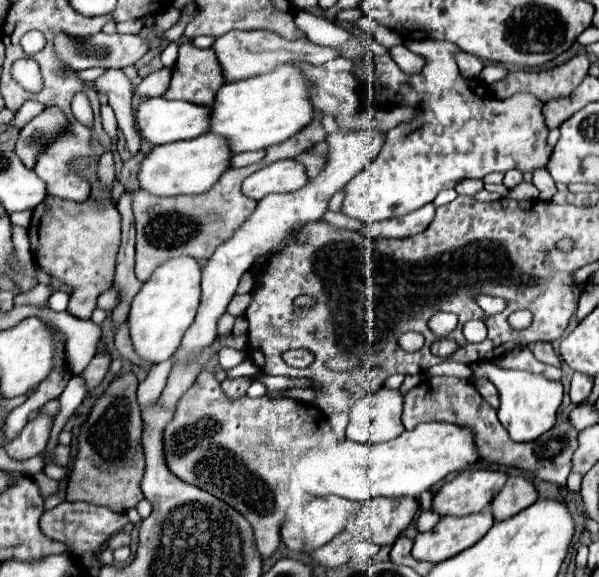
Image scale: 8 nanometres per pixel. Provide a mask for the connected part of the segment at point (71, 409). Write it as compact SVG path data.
M73 377L73 379L67 383L67 389L65 389L65 391L61 393L61 397L59 397L61 407L59 407L57 417L55 417L53 431L51 431L47 447L44 451L45 457L49 457L58 445L57 437L59 433L63 431L67 419L69 419L69 417L75 413L75 409L81 405L81 401L85 399L85 395L87 395L87 391L83 389L83 381L81 381L81 377Z

